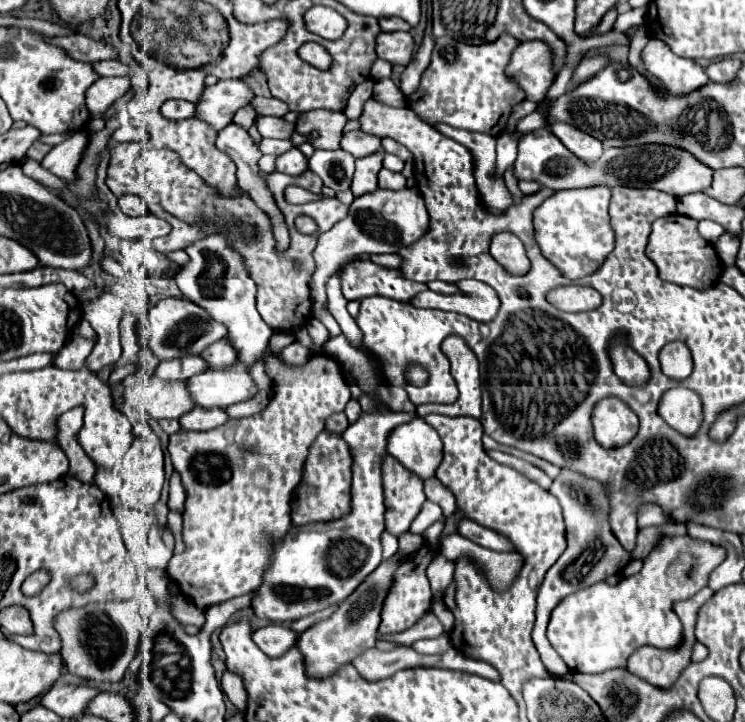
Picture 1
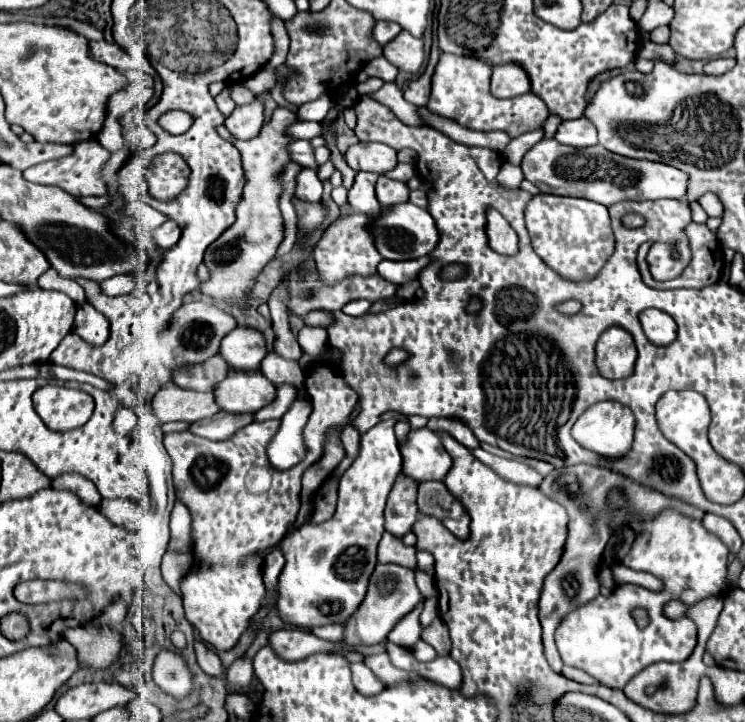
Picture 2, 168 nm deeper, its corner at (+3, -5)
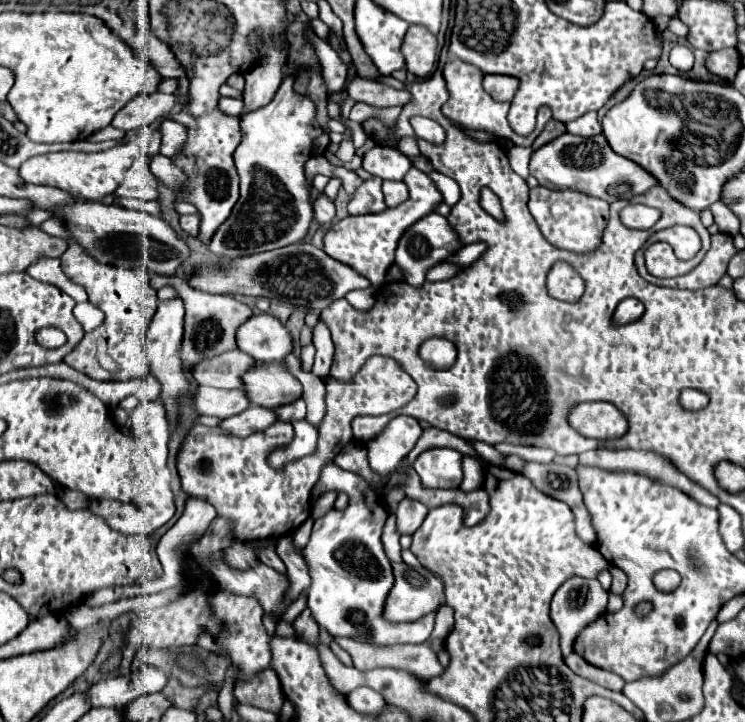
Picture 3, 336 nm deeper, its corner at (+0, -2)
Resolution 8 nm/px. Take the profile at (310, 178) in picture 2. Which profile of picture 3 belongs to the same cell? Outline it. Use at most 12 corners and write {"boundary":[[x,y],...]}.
{"boundary":[[325,194],[315,198],[313,210],[319,224],[331,222],[335,206]]}

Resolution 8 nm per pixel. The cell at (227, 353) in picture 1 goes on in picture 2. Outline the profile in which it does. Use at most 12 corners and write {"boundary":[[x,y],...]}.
{"boundary":[[238,325],[220,345],[232,369],[256,371],[266,357],[258,329]]}

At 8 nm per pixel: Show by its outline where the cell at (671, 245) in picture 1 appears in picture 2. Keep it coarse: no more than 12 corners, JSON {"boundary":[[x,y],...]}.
{"boundary":[[686,227],[692,261],[672,281],[654,281],[646,253],[638,253],[642,281],[654,289],[702,289],[724,265],[716,235]]}

